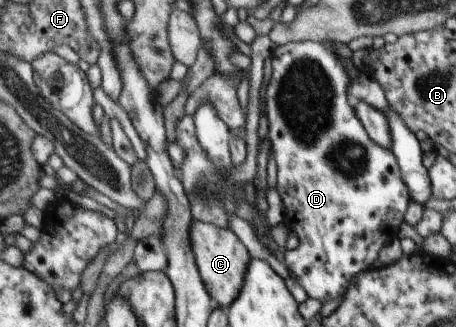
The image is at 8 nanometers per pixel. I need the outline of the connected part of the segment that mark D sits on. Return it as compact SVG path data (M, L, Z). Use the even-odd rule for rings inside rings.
M303 41L278 45L272 56L272 78L266 91L266 117L268 117L268 140L272 144L272 153L277 165L277 184L276 188L284 207L287 209L285 222L290 231L298 235L299 245L294 250L285 250L284 259L286 266L296 276L294 280L305 290L308 298L312 298L322 304L342 297L348 289L348 284L356 274L370 269L370 265L378 259L380 250L383 249L393 239L397 239L399 225L404 221L404 212L408 208L411 197L408 188L404 186L400 178L400 168L394 158L394 154L388 148L379 146L370 139L364 130L364 126L354 114L352 100L349 97L349 86L351 77L348 75L345 65L333 49L332 41Z

